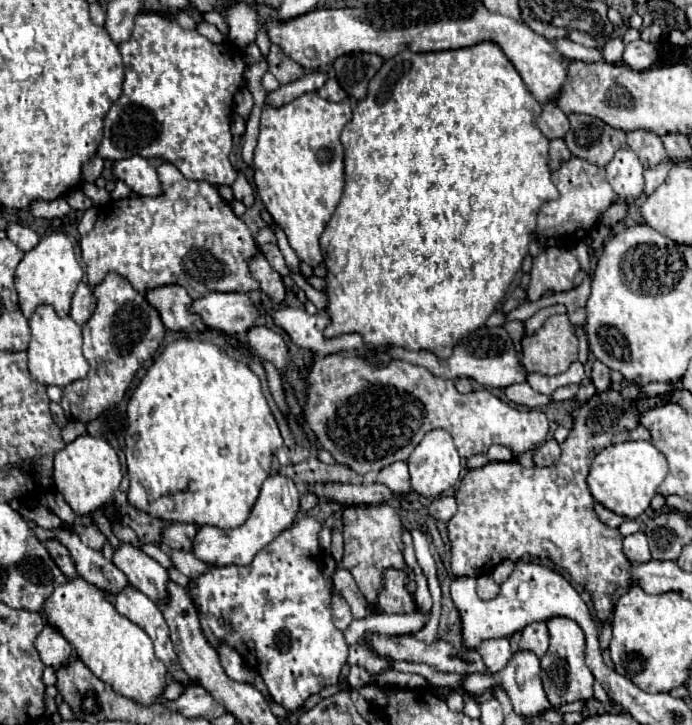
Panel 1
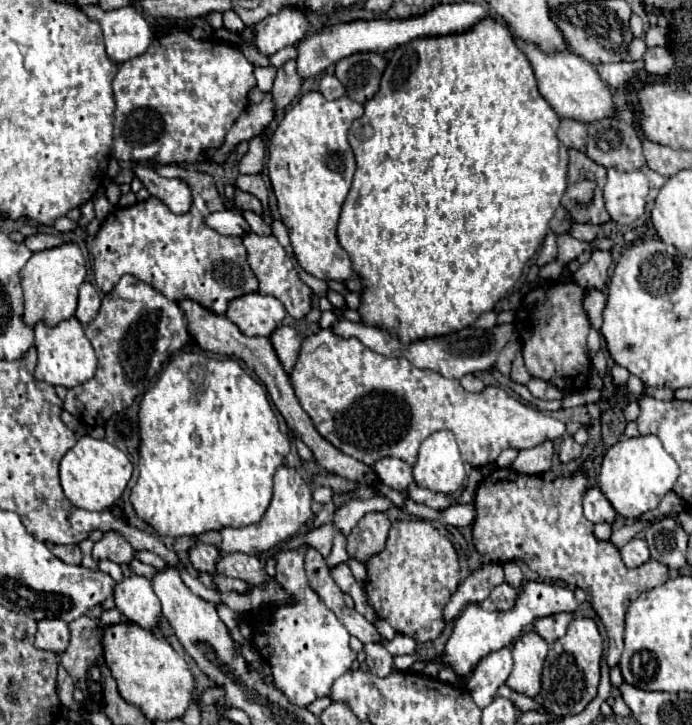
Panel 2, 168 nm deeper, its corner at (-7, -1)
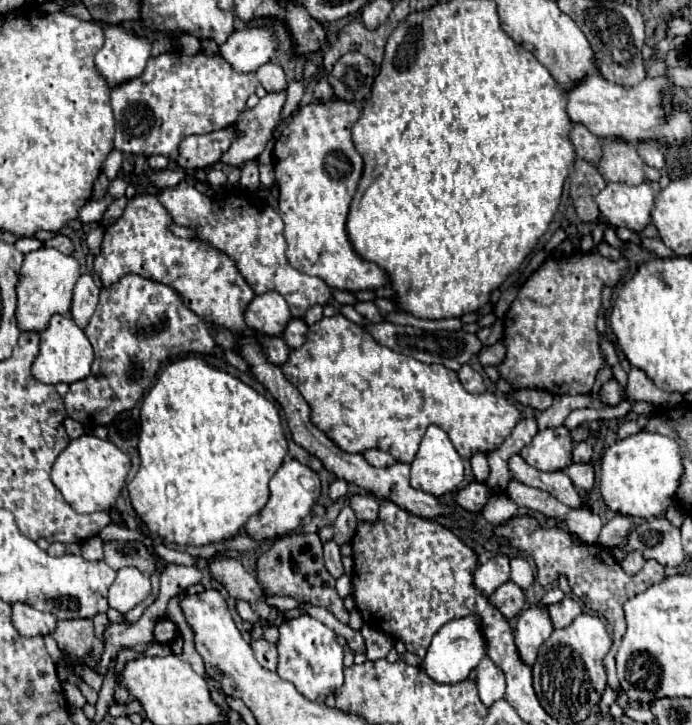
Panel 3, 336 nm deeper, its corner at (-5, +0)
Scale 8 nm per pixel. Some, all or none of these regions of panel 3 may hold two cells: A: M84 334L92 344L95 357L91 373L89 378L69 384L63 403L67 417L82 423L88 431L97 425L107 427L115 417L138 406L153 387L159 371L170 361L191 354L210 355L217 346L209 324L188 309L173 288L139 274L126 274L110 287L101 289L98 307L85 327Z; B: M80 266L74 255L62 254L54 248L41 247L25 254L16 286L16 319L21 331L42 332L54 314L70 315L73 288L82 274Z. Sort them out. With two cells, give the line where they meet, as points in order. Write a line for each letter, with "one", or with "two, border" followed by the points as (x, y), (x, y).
A: one
B: one

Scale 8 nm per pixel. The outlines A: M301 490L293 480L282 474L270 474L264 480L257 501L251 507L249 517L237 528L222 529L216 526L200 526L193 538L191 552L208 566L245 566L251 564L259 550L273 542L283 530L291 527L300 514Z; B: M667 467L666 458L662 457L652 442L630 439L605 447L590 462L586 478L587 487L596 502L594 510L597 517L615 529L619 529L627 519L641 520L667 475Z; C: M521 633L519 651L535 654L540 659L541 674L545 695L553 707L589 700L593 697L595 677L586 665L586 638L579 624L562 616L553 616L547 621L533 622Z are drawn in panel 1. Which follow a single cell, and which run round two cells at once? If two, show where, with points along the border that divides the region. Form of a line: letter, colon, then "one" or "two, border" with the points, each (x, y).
A: one
B: two, border (596, 503), (598, 502), (606, 509), (610, 509), (627, 518)
C: two, border (546, 621), (549, 641), (546, 652), (540, 659)

